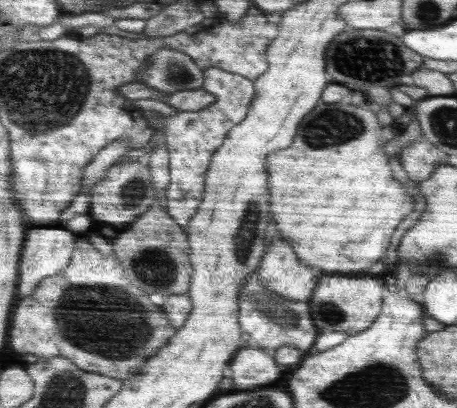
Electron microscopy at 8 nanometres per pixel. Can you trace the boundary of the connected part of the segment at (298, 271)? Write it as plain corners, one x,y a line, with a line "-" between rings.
283,240
271,244
269,256
265,256
261,270
257,270
257,278
269,292
291,302
307,303
317,286
315,268
301,266
293,248

